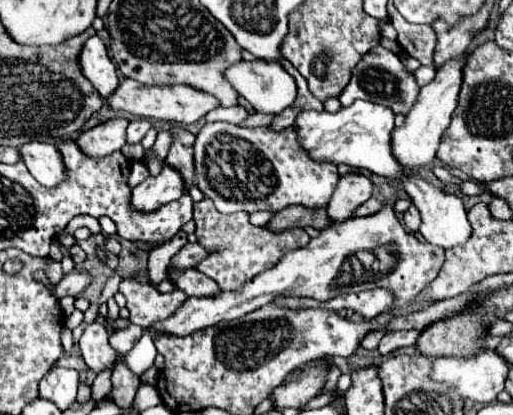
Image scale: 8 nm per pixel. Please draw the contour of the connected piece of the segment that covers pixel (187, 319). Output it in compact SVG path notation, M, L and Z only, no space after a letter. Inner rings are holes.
M389 203L381 209L381 213L375 213L373 217L353 217L349 221L343 221L341 225L329 225L321 231L317 239L311 239L307 247L287 253L273 269L267 269L265 273L255 275L251 281L247 281L241 289L235 291L221 291L213 297L189 297L173 317L159 321L153 325L159 333L173 333L173 335L191 335L193 331L213 327L221 321L227 319L237 319L243 317L255 309L261 309L263 305L271 303L277 297L311 297L317 301L329 301L337 295L347 295L347 293L357 293L365 289L375 289L375 287L385 287L391 293L395 293L395 303L391 309L397 309L397 305L409 305L429 281L437 277L441 271L441 265L445 261L443 249L429 245L427 241L419 239L417 235L405 231L401 223L395 217L395 211ZM387 245L389 255L395 257L395 265L383 273L381 277L373 281L363 281L357 285L349 287L335 287L335 279L339 277L343 263L357 251L379 251L379 247Z

